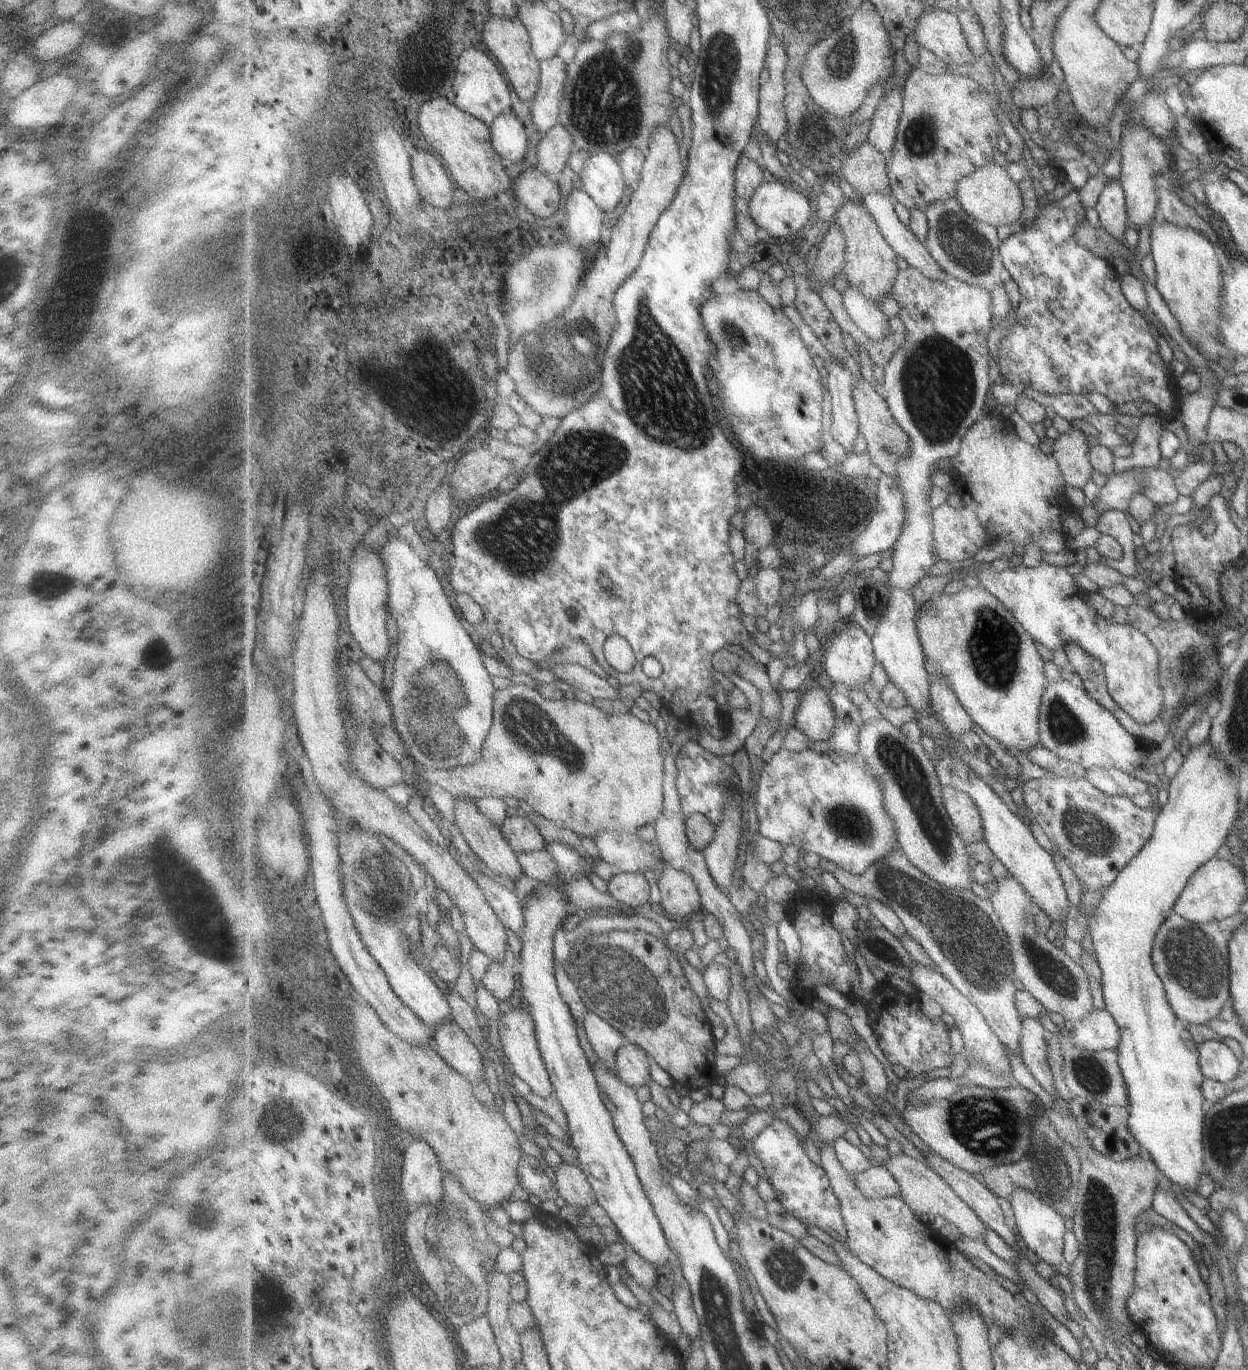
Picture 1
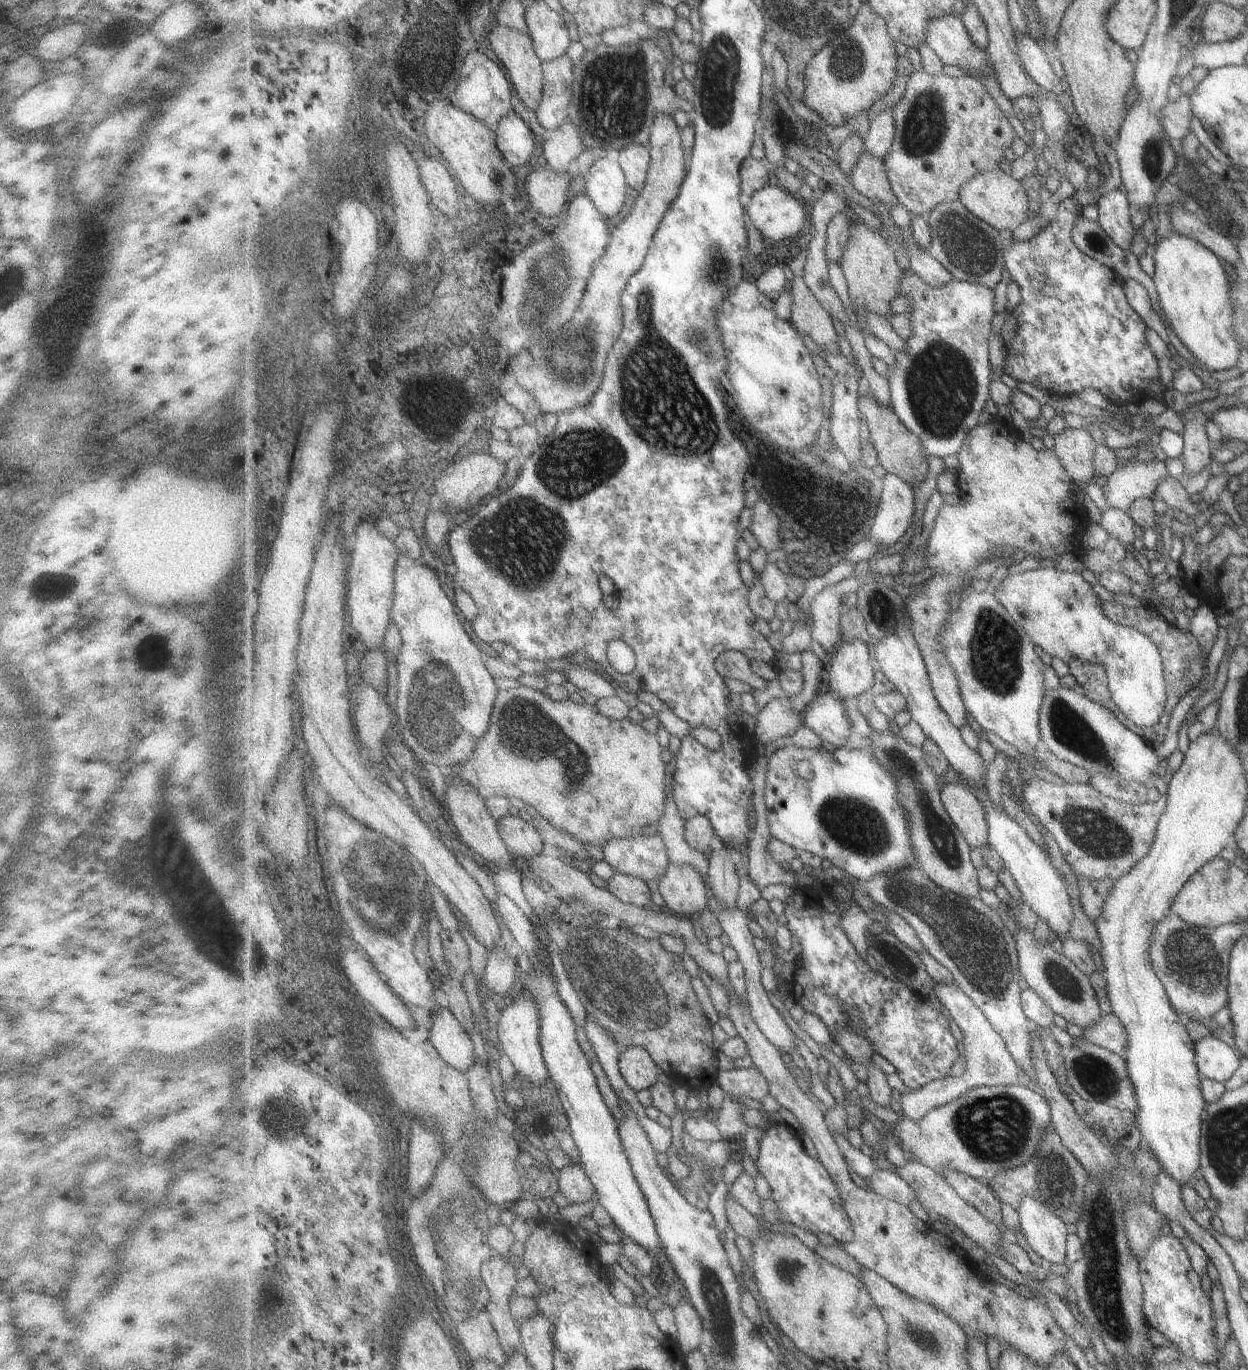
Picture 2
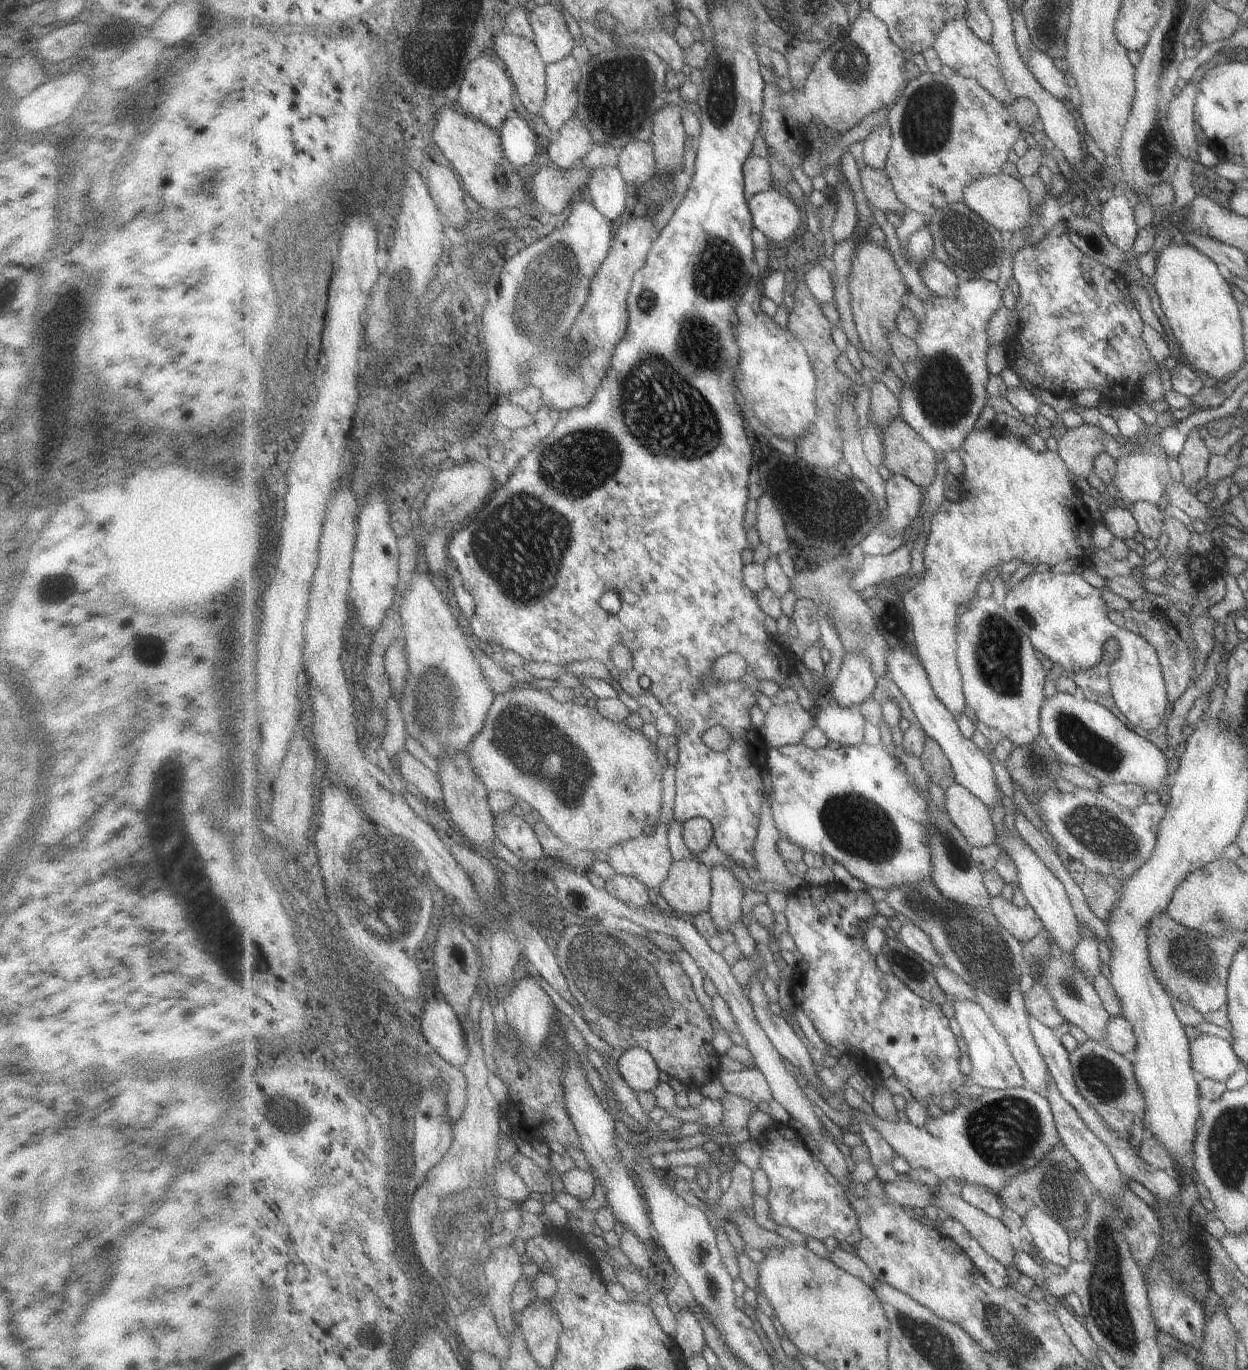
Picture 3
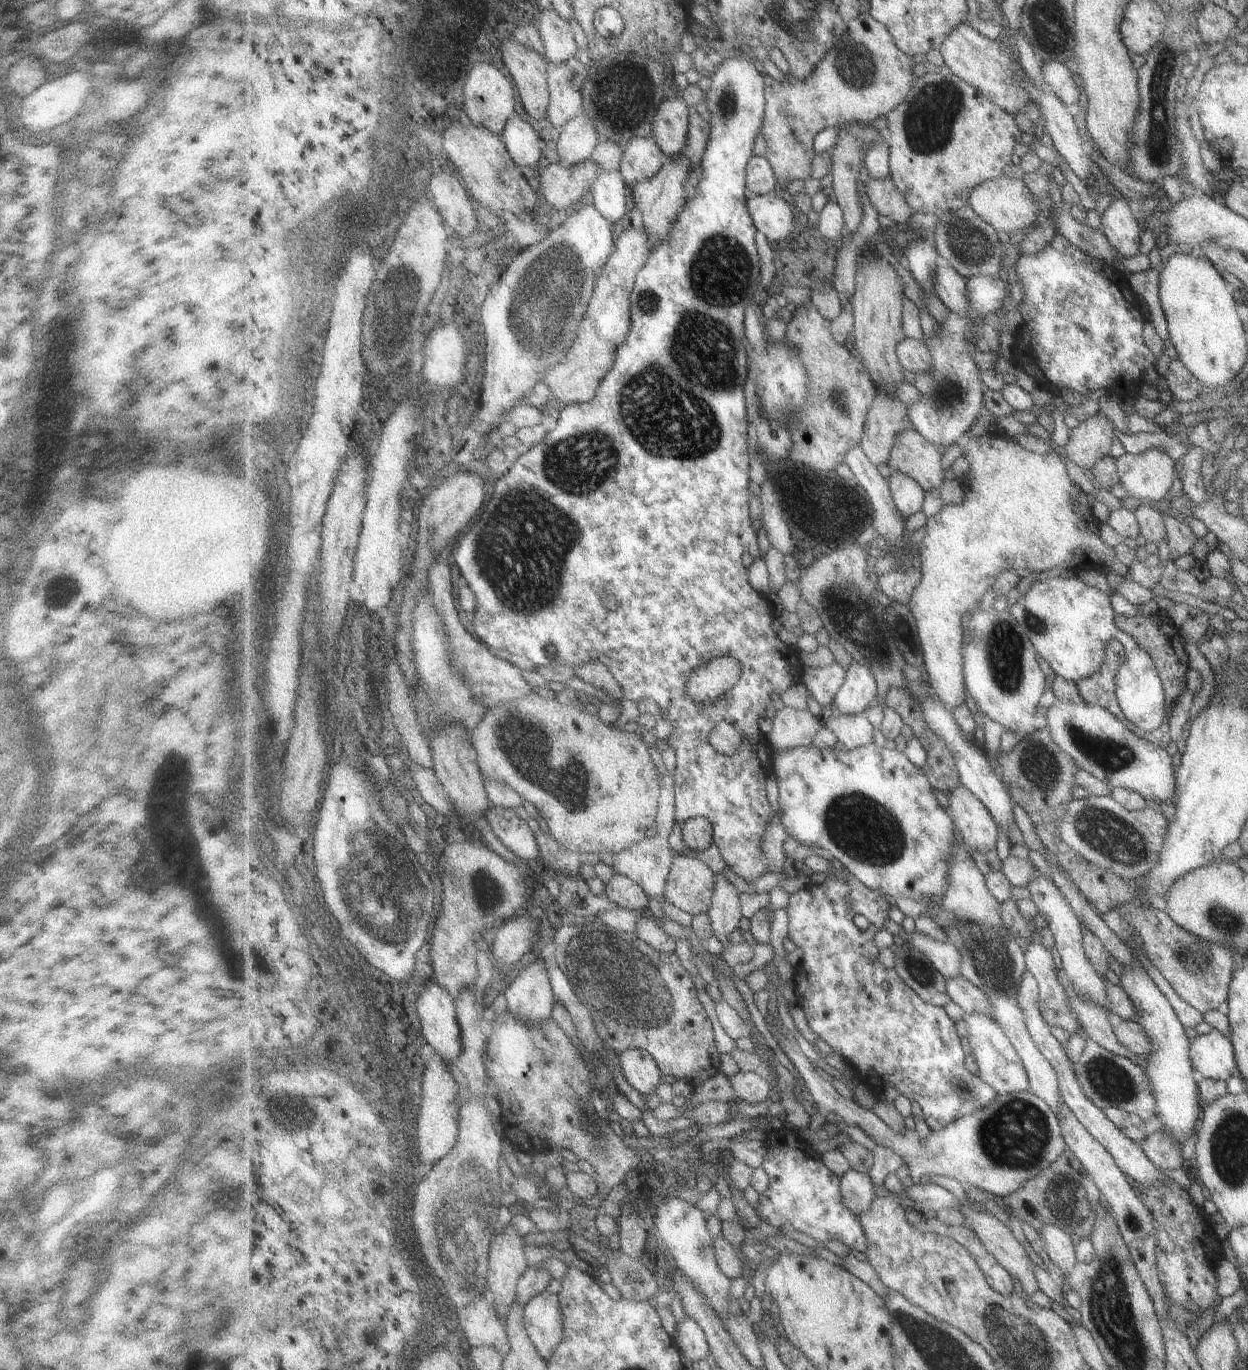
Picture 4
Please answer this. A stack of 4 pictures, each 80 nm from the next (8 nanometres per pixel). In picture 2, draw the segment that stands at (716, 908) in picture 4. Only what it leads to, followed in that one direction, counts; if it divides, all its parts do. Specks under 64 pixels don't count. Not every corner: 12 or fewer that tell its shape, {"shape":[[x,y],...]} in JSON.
{"shape":[[714,844],[708,882],[715,898],[737,909],[739,851]]}

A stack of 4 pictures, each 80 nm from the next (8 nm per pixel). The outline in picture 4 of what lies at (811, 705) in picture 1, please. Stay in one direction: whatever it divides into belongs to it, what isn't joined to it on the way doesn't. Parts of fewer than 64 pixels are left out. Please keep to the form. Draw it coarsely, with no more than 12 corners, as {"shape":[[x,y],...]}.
{"shape":[[829,710],[823,720],[847,749],[875,742],[864,713]]}

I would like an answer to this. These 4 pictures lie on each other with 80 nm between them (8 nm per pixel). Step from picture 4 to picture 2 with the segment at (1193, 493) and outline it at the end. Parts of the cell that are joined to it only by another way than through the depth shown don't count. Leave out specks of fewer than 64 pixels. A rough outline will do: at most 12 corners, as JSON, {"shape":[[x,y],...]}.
{"shape":[[1184,410],[1182,472],[1198,473],[1212,459],[1202,410]]}

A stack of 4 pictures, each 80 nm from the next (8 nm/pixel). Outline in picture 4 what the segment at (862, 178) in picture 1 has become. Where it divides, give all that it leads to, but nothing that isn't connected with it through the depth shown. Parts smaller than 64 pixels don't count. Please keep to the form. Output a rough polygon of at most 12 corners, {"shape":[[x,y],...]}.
{"shape":[[891,177],[866,190],[880,214],[907,223],[916,212]]}

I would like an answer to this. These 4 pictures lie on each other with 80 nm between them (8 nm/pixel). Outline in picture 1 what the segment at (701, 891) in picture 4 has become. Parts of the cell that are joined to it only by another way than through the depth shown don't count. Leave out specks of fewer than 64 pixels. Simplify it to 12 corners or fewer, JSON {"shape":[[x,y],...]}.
{"shape":[[665,865],[659,908],[671,919],[703,911],[696,880]]}

